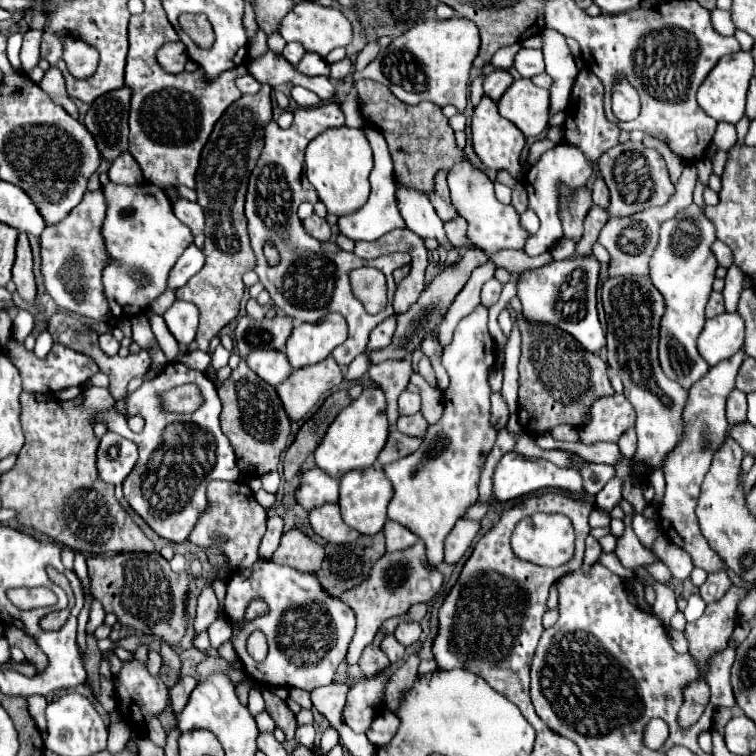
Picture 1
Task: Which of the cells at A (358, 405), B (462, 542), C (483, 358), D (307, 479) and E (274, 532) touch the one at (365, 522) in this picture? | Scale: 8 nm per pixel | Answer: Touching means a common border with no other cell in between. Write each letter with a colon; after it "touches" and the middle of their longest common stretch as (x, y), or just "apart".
A: touches (356, 469)
B: apart
C: touches (392, 491)
D: touches (338, 490)
E: apart

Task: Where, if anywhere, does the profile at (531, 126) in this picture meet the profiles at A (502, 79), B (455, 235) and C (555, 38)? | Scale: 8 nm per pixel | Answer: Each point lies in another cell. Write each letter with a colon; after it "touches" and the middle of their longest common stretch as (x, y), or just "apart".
A: touches (505, 91)
B: apart
C: touches (549, 102)

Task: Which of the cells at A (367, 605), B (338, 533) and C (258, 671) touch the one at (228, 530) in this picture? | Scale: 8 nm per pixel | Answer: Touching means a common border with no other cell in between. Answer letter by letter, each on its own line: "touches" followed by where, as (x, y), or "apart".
A: apart
B: apart
C: touches (246, 567)

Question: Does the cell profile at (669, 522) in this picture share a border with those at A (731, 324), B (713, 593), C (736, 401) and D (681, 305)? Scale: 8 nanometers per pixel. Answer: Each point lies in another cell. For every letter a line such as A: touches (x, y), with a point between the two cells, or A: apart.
A: touches (727, 358)
B: touches (716, 570)
C: touches (726, 409)
D: touches (699, 379)

